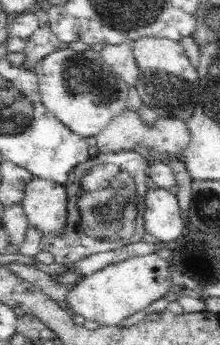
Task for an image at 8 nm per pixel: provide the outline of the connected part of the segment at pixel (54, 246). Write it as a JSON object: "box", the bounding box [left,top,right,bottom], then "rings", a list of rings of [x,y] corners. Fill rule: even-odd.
{"box":[44,151,147,265],"rings":[[[120,151],[119,153],[101,153],[86,163],[78,164],[65,183],[68,198],[68,221],[66,234],[44,234],[44,250],[54,256],[56,263],[66,265],[74,263],[96,253],[116,251],[124,245],[142,241],[146,235],[143,226],[143,202],[146,199],[147,175],[146,160],[136,151]]]}

